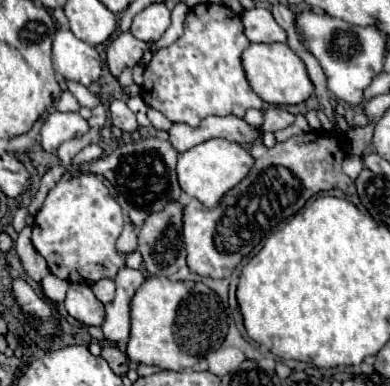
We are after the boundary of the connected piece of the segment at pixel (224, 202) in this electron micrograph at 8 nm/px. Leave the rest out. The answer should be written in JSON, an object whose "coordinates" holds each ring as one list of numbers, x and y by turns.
{"coordinates":[[304,133,290,137,284,143,276,143,272,149,256,141,250,155,254,165,248,175,232,187,214,209,204,207,196,199,184,207,182,233,192,273,212,279,230,277,236,265,262,241,262,237,266,237,266,233,270,235,280,223,286,223,298,213,312,195,328,189,344,191,350,183,350,177,340,169,346,153,340,147,338,137]]}

